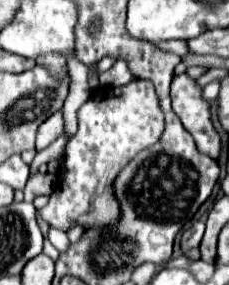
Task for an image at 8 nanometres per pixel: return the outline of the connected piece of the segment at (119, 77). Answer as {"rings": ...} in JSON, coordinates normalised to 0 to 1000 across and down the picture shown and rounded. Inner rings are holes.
{"rings":[[[511,207],[502,228],[476,249],[459,249],[450,263],[432,263],[432,291],[441,298],[493,298],[493,305],[555,298],[581,277],[590,270],[572,263],[572,242],[563,242],[563,228],[555,228],[546,207]]]}

